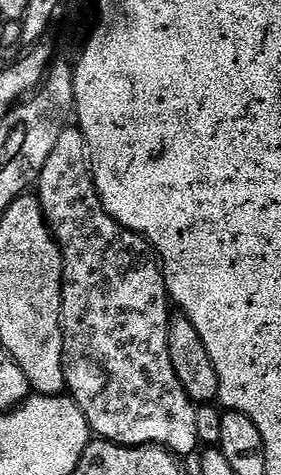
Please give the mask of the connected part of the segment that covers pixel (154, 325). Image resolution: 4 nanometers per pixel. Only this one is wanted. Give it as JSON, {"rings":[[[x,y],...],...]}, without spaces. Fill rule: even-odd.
{"rings":[[[66,127],[63,131],[63,135],[59,135],[59,140],[56,141],[55,147],[51,150],[51,156],[47,159],[47,164],[43,166],[43,171],[39,175],[37,184],[35,186],[35,196],[38,201],[41,202],[41,210],[45,216],[45,223],[49,226],[50,231],[53,233],[53,237],[57,240],[57,245],[61,248],[61,259],[63,261],[63,275],[61,276],[61,328],[64,329],[65,334],[63,335],[63,375],[65,376],[65,383],[67,386],[68,396],[72,397],[76,405],[80,407],[83,411],[83,415],[87,419],[90,430],[100,440],[103,441],[113,441],[116,445],[160,445],[169,450],[170,453],[174,455],[186,455],[188,453],[198,452],[199,442],[197,439],[197,432],[195,431],[195,415],[197,414],[197,406],[190,401],[188,395],[183,391],[183,387],[179,383],[179,379],[175,375],[175,371],[171,367],[171,355],[169,354],[169,323],[171,320],[171,298],[169,296],[169,290],[165,287],[165,277],[161,274],[160,264],[153,252],[153,246],[145,240],[144,236],[139,233],[132,233],[130,229],[124,229],[119,222],[113,218],[112,215],[103,207],[103,203],[99,199],[97,194],[97,188],[93,182],[93,170],[89,163],[89,150],[85,147],[85,140],[81,134],[80,129],[76,127]]]}

